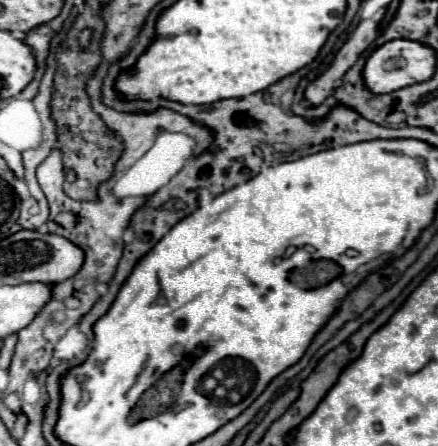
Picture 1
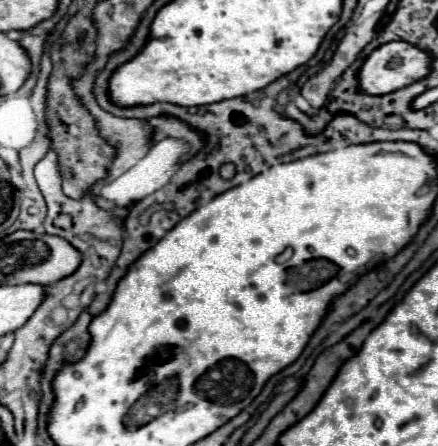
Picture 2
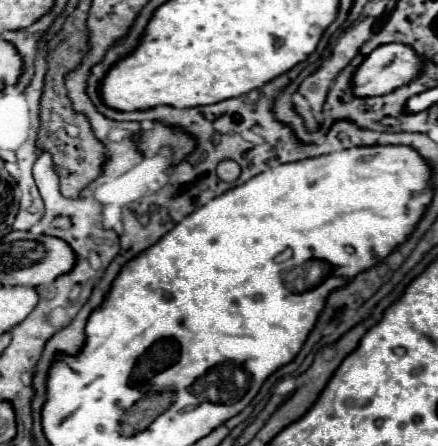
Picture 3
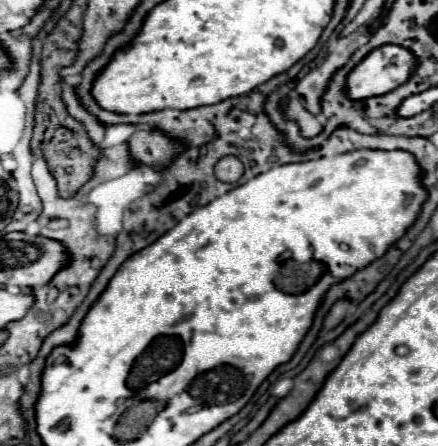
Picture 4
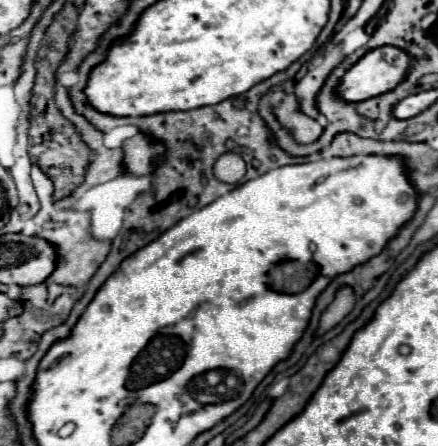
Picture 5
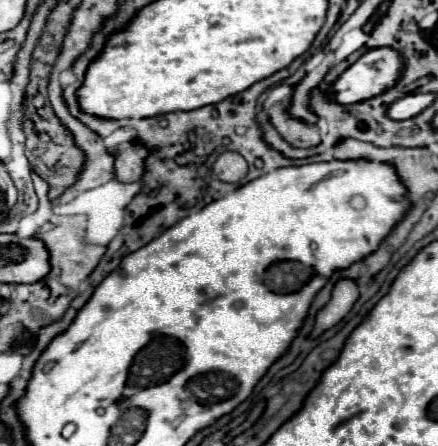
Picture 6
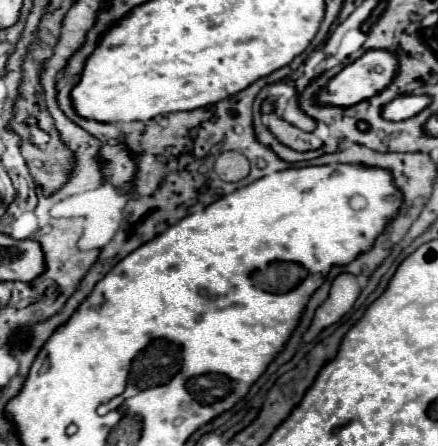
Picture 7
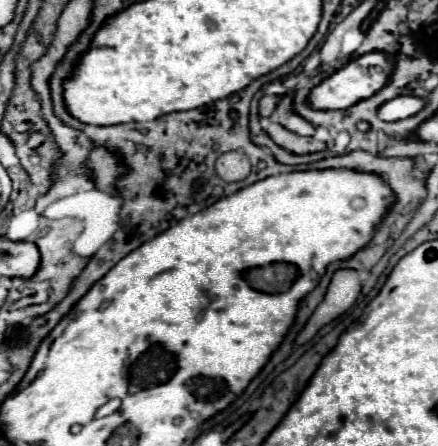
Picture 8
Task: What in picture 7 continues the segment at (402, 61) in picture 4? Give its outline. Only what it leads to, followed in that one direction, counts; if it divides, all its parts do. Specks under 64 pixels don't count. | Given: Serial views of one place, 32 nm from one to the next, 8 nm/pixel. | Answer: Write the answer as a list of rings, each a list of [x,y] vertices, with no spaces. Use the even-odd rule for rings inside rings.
[[[368,50],[364,56],[360,56],[358,60],[354,60],[346,68],[342,68],[334,78],[330,78],[326,82],[326,86],[322,86],[316,92],[316,102],[320,106],[348,108],[352,104],[358,104],[360,100],[368,100],[368,98],[372,98],[374,94],[378,94],[380,90],[384,90],[392,82],[392,76],[396,74],[396,68],[398,68],[398,60],[396,60],[396,56],[392,56],[392,52]]]

